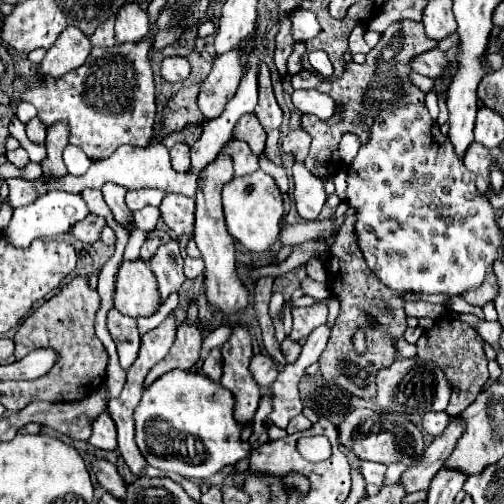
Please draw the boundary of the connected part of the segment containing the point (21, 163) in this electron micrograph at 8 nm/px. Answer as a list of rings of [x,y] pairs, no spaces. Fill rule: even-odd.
[[[17,148],[17,150],[13,150],[13,152],[7,152],[5,156],[7,156],[7,160],[13,162],[17,168],[25,168],[25,166],[29,164],[29,156],[27,156],[27,152],[25,152],[23,148]]]

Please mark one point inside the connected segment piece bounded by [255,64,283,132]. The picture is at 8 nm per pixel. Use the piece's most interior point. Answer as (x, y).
(268, 111)

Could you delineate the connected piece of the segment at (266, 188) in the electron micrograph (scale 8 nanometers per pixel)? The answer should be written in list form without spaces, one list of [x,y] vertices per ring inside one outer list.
[[[257,170],[247,176],[235,176],[223,186],[223,210],[229,234],[241,242],[247,250],[253,252],[265,252],[271,244],[277,242],[279,226],[285,214],[283,196],[275,184],[275,180],[265,174],[263,170]]]

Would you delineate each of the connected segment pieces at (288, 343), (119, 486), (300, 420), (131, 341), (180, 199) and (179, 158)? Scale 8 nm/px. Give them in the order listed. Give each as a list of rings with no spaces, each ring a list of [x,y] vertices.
[[[285,338],[285,340],[281,342],[281,350],[283,350],[287,362],[293,362],[293,360],[297,360],[297,356],[299,356],[299,352],[301,352],[301,344],[295,342],[295,340],[291,340],[291,338]]]
[[[95,460],[93,462],[93,472],[97,476],[97,482],[107,490],[111,492],[115,498],[121,500],[121,496],[125,498],[125,490],[127,490],[127,484],[123,480],[123,476],[117,472],[115,464],[107,462],[107,460]]]
[[[299,414],[299,416],[295,416],[295,418],[289,422],[287,432],[293,434],[293,432],[299,432],[299,430],[307,430],[307,428],[311,428],[311,422],[309,422],[303,414]]]
[[[111,308],[109,316],[107,316],[107,326],[117,344],[119,364],[123,370],[129,370],[133,360],[137,360],[139,342],[141,342],[139,332],[137,332],[137,322],[133,318],[117,312],[115,308]]]
[[[167,194],[159,206],[161,218],[177,236],[191,236],[195,224],[195,200],[181,194]]]
[[[179,142],[171,148],[171,164],[177,172],[189,170],[189,146],[185,142]]]

